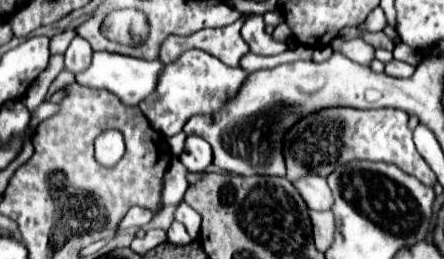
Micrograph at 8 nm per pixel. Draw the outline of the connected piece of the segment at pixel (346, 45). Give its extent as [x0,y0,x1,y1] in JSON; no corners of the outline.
[332,38,374,66]

